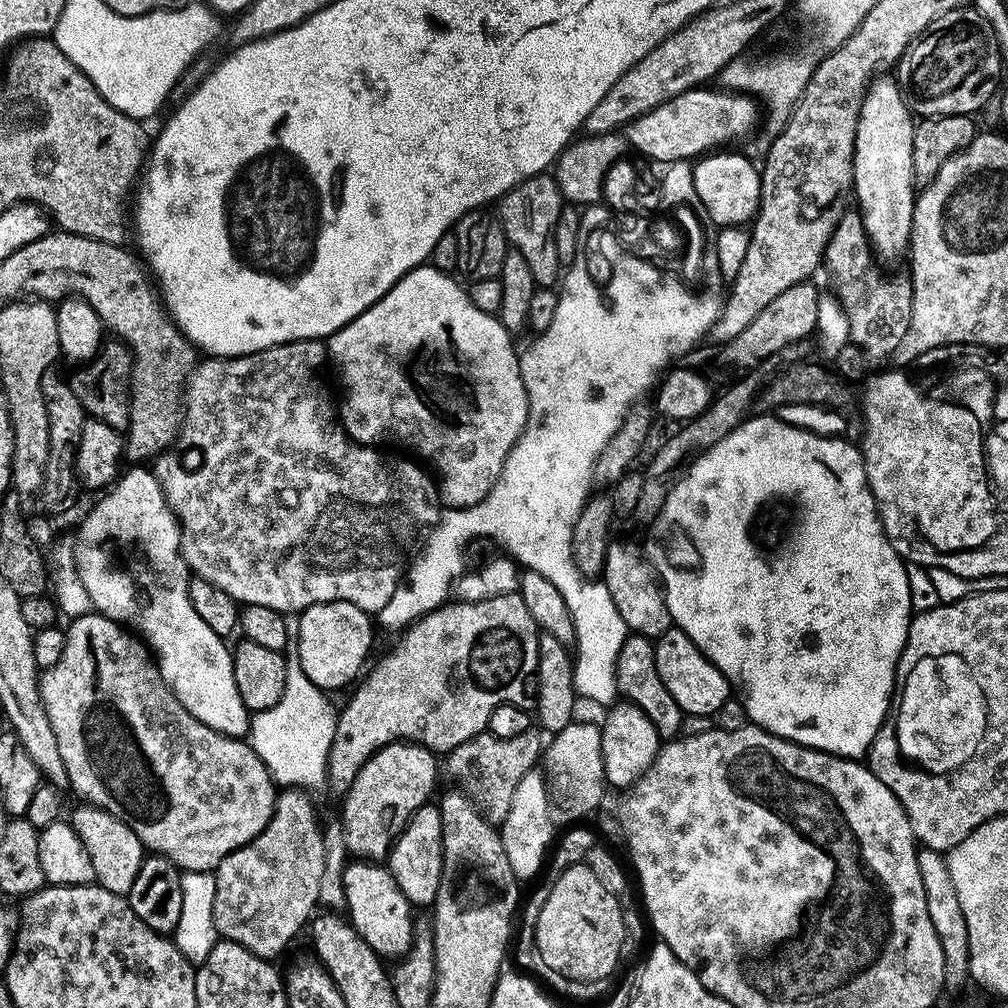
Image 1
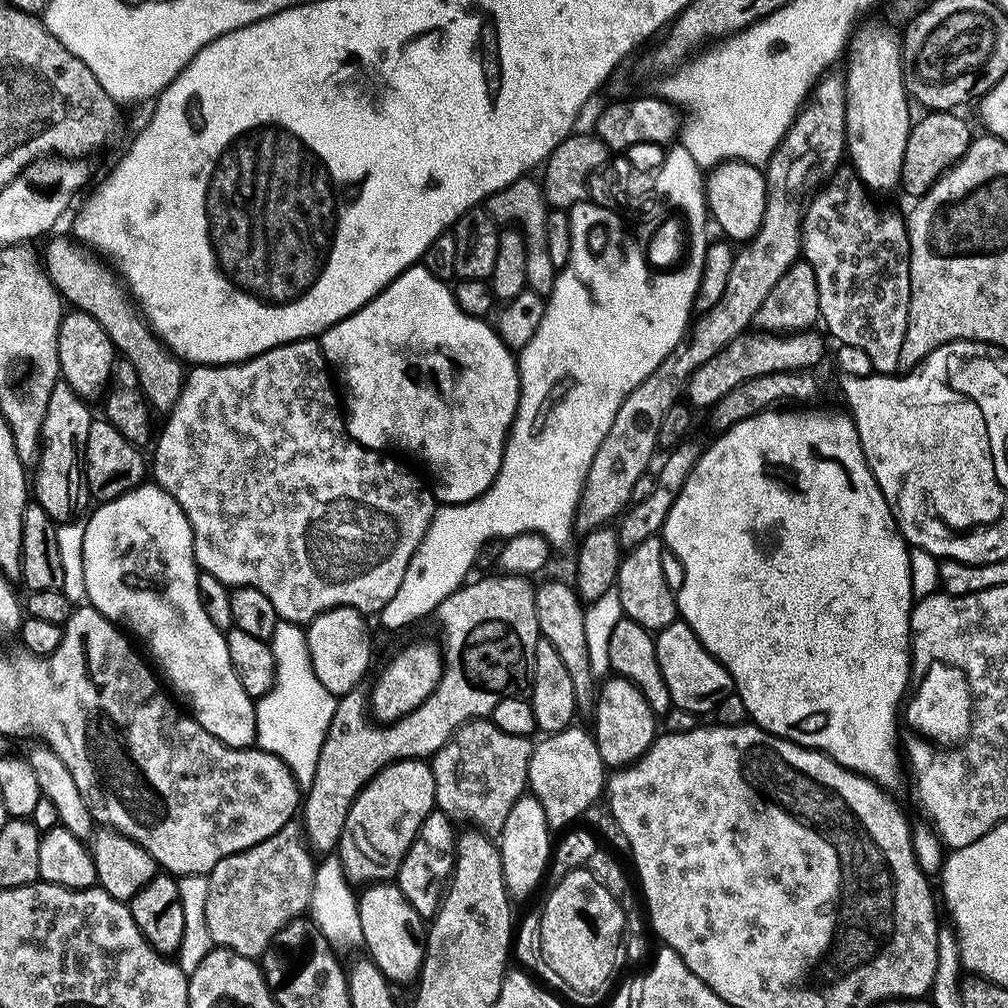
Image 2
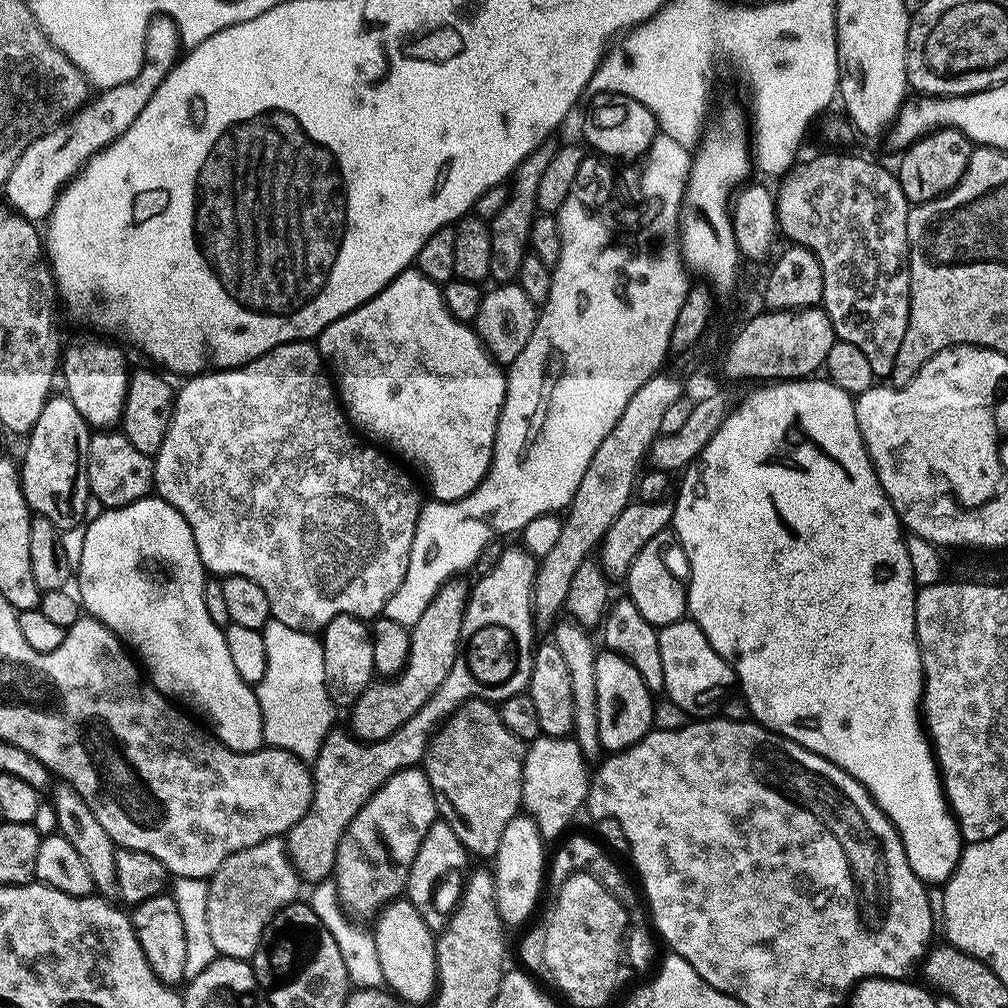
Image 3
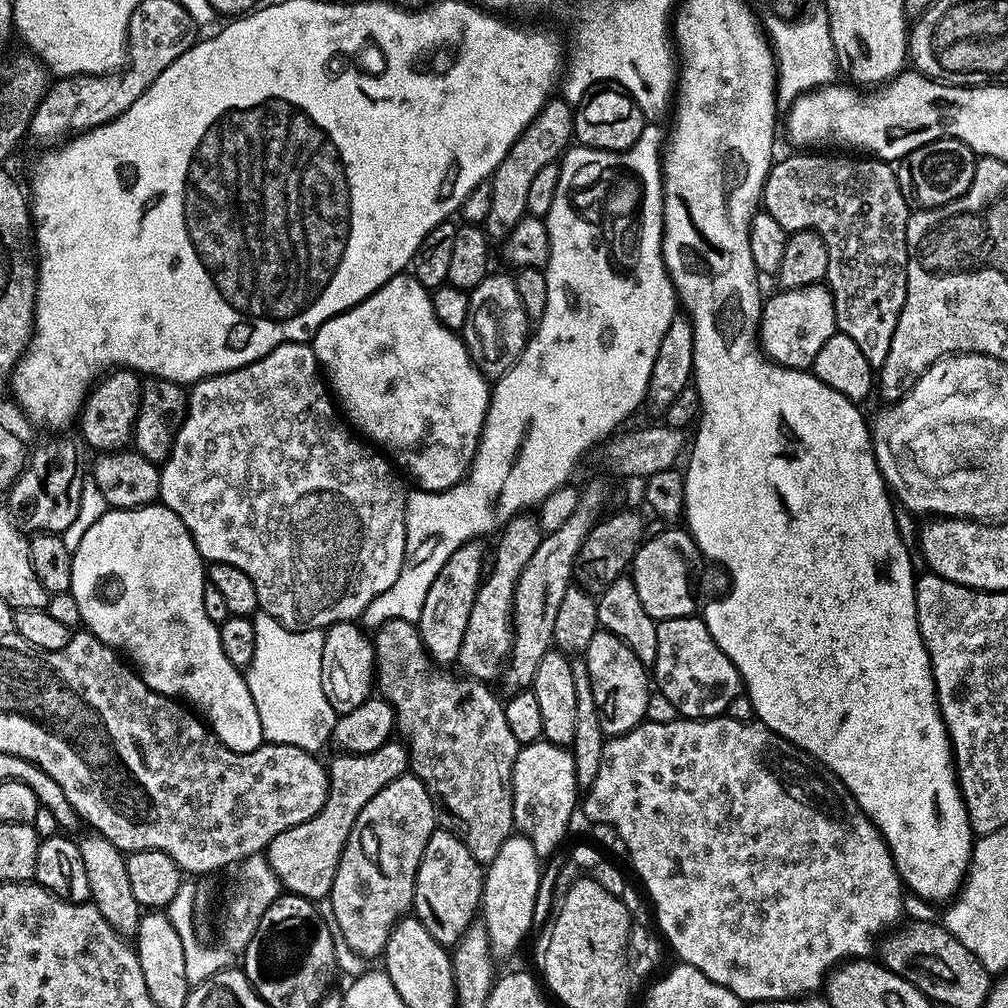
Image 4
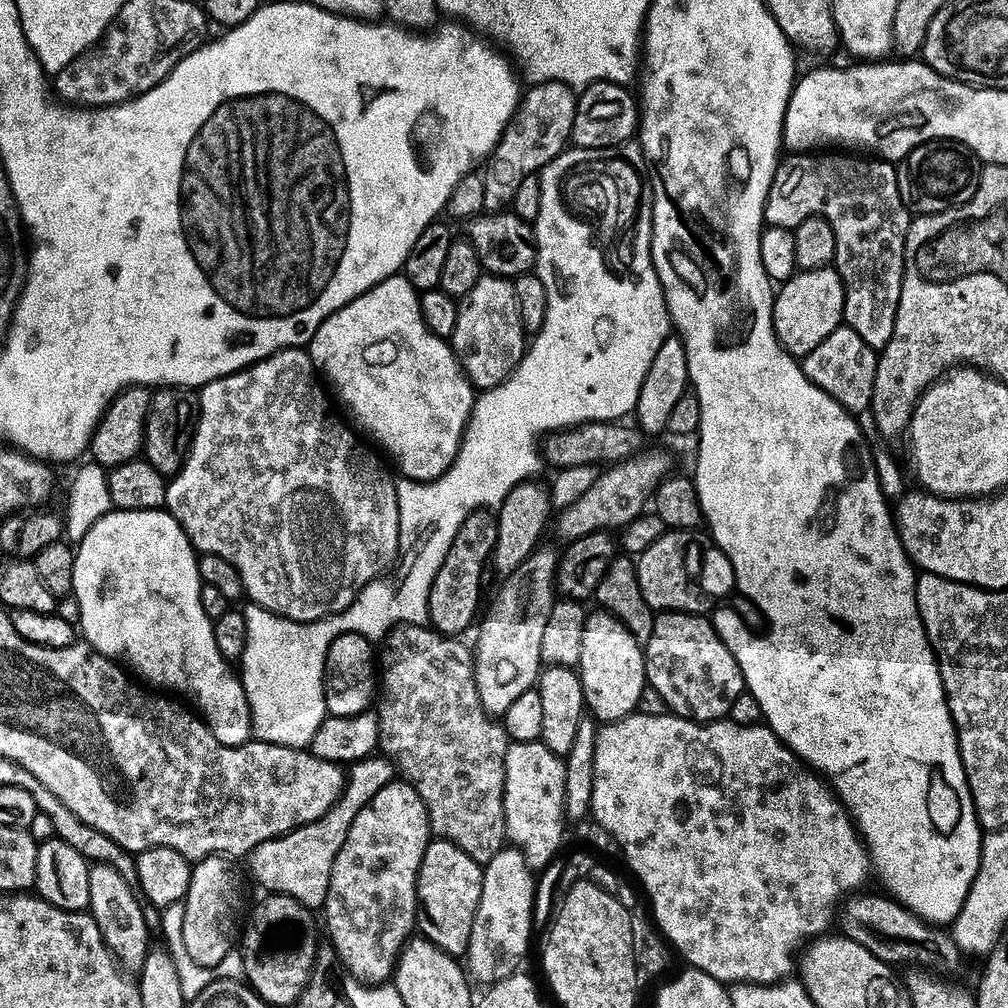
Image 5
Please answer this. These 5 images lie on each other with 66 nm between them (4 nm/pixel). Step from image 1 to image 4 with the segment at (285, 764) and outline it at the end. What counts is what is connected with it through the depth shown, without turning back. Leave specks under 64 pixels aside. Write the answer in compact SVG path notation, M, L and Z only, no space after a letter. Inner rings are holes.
M263 614L257 615L255 622L258 647L254 650L254 662L246 670L246 679L262 718L264 739L270 744L298 746L320 754L324 747L329 747L338 719L322 690L324 632L292 632Z

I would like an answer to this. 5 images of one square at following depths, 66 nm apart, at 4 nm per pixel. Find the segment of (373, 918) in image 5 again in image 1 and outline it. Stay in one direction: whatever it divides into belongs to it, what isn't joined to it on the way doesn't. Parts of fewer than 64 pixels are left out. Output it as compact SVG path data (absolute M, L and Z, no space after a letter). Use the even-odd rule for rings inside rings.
M391 744L383 748L358 774L352 787L347 789L344 800L345 842L349 853L360 862L384 862L392 855L397 841L404 835L409 824L422 809L429 807L432 795L436 792L436 779L442 776L442 768L436 765L437 753L431 752L420 744Z

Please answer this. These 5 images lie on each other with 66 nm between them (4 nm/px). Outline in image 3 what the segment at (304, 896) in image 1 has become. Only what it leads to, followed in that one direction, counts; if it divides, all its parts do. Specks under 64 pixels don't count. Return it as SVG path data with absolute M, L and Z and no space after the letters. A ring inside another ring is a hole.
M283 839L267 840L250 850L242 850L226 862L207 881L209 901L206 918L217 957L225 960L251 961L264 937L266 926L285 908L301 899L302 881L288 857Z

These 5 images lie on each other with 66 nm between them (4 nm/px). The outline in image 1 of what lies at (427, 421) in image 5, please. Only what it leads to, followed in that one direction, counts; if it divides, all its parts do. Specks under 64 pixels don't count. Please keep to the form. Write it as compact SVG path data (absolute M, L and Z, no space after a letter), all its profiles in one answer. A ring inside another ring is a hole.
M431 266L418 267L409 276L403 276L375 306L367 308L357 320L350 322L341 332L331 337L330 356L335 367L336 364L340 367L340 372L344 375L344 384L348 387L348 401L342 404L342 423L348 435L365 446L384 446L380 444L387 442L389 432L398 443L405 444L410 451L420 452L419 459L428 460L427 467L438 477L438 491L443 503L449 509L455 510L473 508L476 504L482 503L500 481L508 456L528 425L528 391L520 373L521 357L518 352L516 356L515 350L512 349L513 337L508 329L496 316L487 316L482 310L474 307L471 295L465 289L463 292L452 279L449 273L440 272Z

